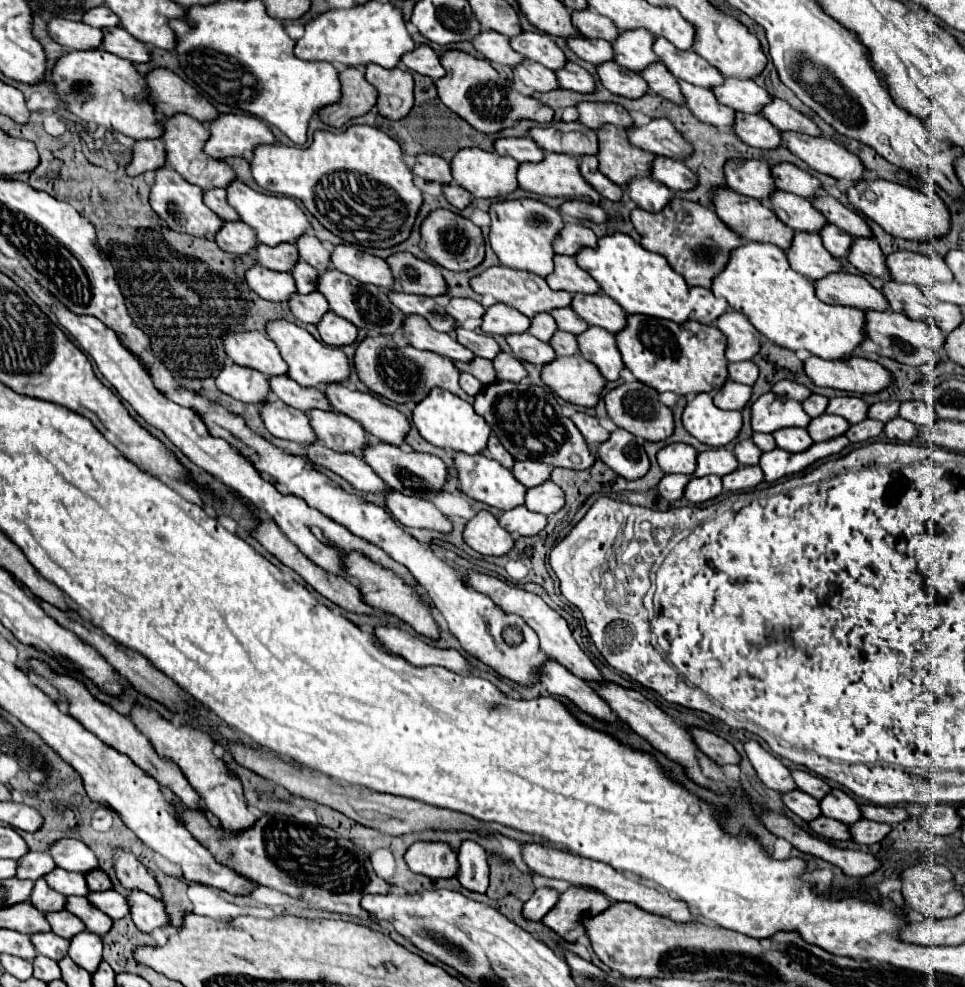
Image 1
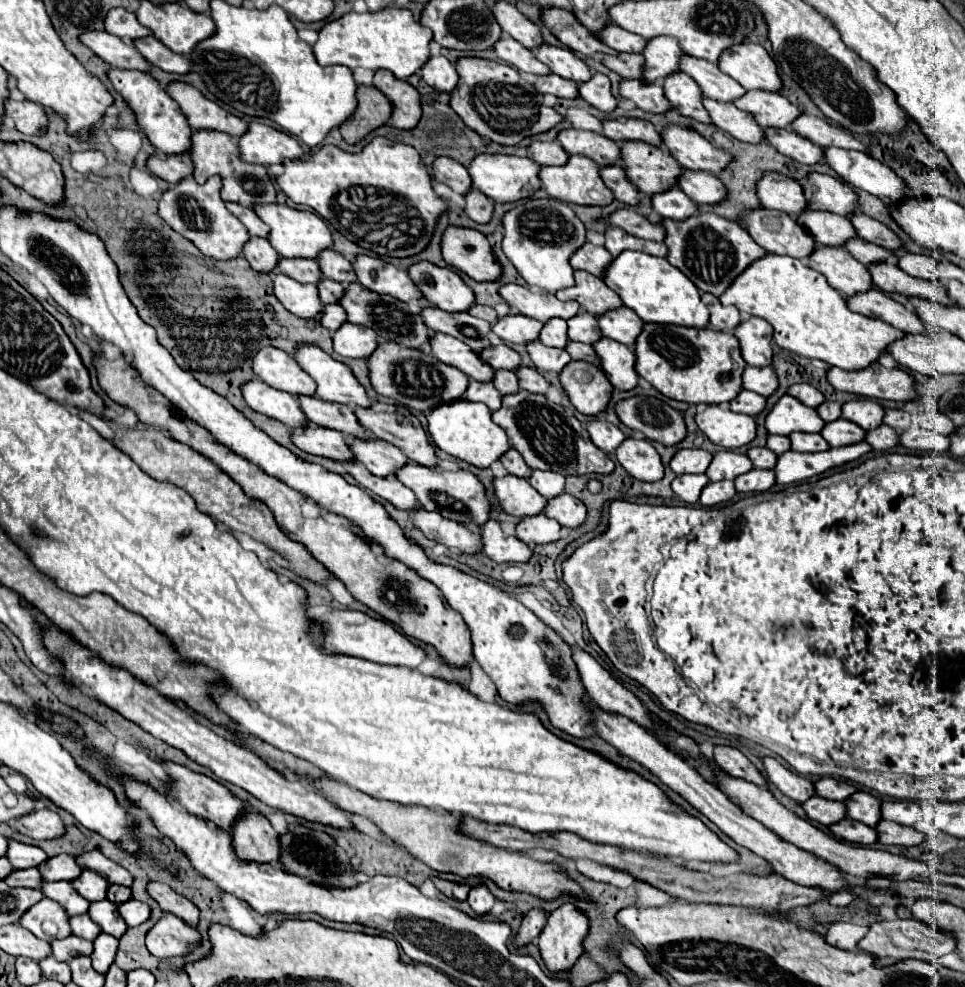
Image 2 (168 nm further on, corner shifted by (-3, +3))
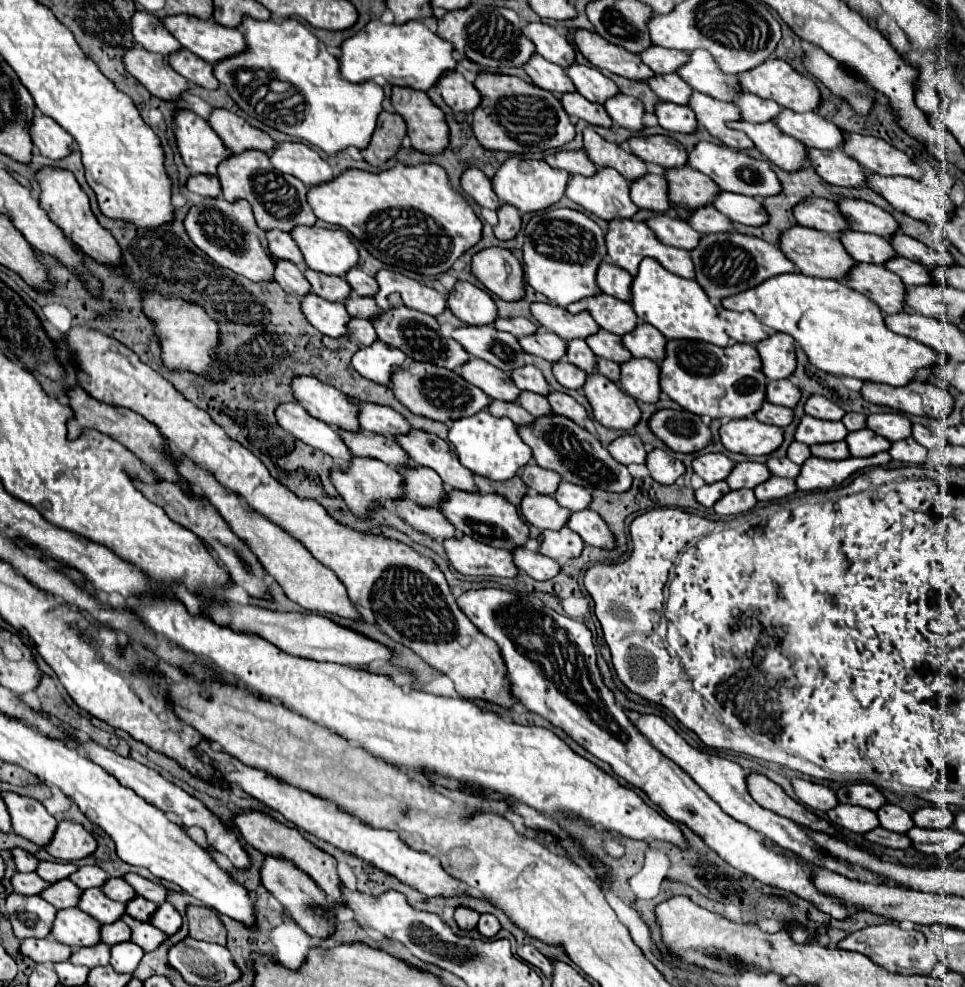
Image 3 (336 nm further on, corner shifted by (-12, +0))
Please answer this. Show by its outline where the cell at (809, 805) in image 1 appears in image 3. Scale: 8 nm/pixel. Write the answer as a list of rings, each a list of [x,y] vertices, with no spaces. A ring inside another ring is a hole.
[[[840,803],[838,807],[830,809],[826,815],[838,827],[844,827],[854,833],[866,833],[866,831],[872,831],[874,827],[880,825],[874,811],[866,811],[864,807],[854,807],[854,805]]]

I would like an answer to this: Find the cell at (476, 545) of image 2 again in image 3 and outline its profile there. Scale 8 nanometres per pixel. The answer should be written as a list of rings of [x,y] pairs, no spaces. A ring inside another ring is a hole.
[[[468,535],[442,541],[448,561],[462,575],[490,575],[490,577],[516,577],[518,569],[512,563],[512,555],[506,549],[494,549],[486,543],[478,543]]]

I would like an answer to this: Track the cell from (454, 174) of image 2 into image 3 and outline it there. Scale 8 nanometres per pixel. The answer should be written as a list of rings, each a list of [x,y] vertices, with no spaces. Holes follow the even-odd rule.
[[[470,167],[470,171],[462,173],[460,183],[462,183],[464,193],[470,195],[480,207],[488,207],[488,209],[498,209],[500,207],[500,201],[492,191],[490,179],[482,171]]]

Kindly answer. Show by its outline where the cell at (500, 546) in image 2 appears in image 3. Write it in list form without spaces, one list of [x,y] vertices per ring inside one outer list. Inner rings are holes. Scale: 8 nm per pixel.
[[[518,547],[516,551],[512,551],[512,559],[520,571],[528,573],[530,577],[534,577],[538,581],[546,581],[560,571],[558,561],[554,561],[542,553],[534,553],[526,547]]]

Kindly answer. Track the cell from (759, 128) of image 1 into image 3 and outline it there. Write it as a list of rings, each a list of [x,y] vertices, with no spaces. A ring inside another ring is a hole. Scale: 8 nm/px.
[[[808,147],[806,151],[810,155],[810,163],[822,179],[834,185],[844,185],[844,187],[858,187],[864,185],[866,173],[860,167],[858,161],[848,157],[842,149],[838,151],[814,151]]]

